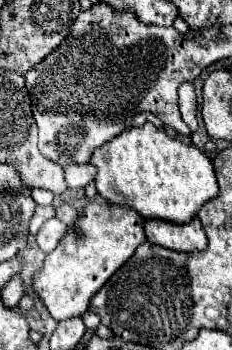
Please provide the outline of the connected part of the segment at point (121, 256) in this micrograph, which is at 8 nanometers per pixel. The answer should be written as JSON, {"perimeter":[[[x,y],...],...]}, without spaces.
{"perimeter":[[[88,202],[76,222],[66,228],[62,242],[58,242],[54,252],[46,256],[42,270],[34,276],[34,290],[54,320],[82,316],[96,290],[104,286],[104,282],[136,252],[144,240],[144,218],[140,232],[140,214],[136,210],[120,204]]]}

